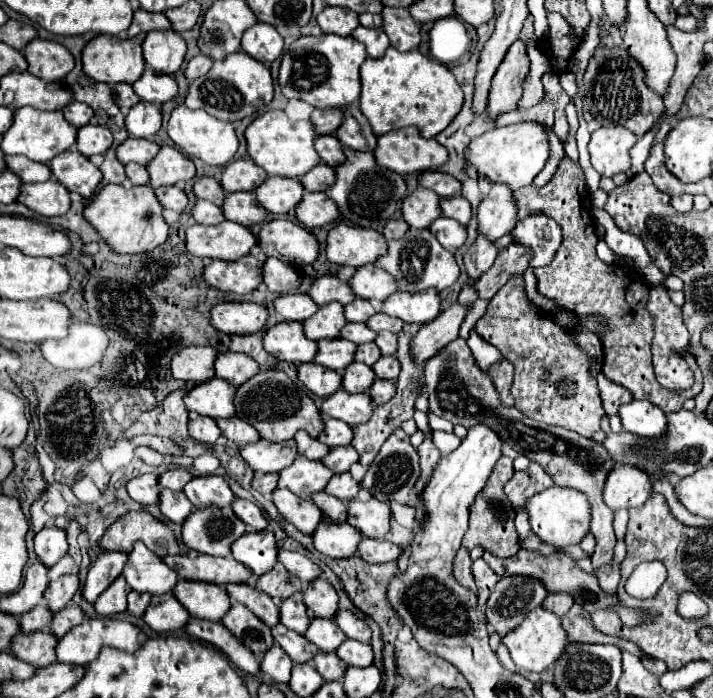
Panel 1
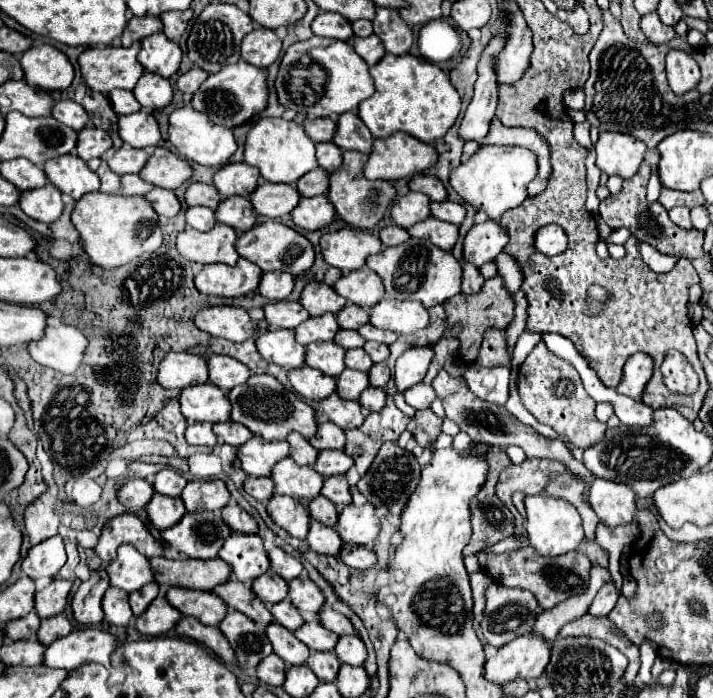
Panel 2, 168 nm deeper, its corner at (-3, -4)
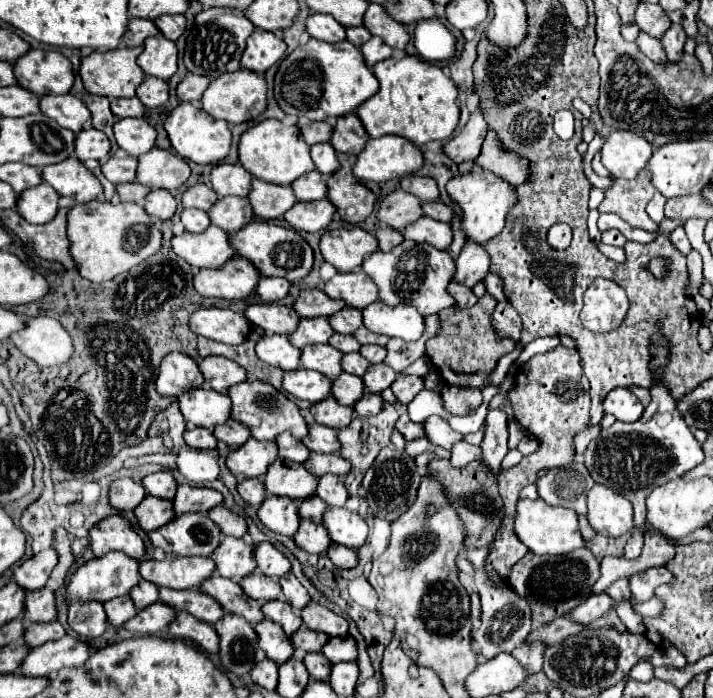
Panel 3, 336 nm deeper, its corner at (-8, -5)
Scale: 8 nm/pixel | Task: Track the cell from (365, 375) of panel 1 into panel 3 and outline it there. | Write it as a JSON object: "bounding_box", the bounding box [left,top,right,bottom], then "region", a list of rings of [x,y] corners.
{"bounding_box":[332,372,364,406],"region":[[[342,372],[340,378],[336,378],[334,384],[332,384],[332,396],[340,404],[354,406],[362,398],[362,394],[364,394],[364,382],[358,376],[352,376],[352,374]]]}

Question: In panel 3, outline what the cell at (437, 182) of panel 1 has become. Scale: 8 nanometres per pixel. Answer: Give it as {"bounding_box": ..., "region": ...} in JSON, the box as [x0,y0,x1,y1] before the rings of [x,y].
{"bounding_box":[400,176,440,202],"region":[[[406,176],[406,178],[400,180],[400,188],[410,192],[410,194],[414,194],[422,202],[432,202],[432,200],[440,198],[436,180],[426,178],[426,176]]]}

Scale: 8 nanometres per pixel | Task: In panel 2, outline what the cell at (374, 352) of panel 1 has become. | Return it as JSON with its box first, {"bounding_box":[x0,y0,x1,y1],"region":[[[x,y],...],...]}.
{"bounding_box":[345,349,373,371],"region":[[[349,349],[349,351],[345,353],[345,365],[347,365],[349,369],[369,371],[371,365],[373,365],[373,361],[371,361],[371,357],[369,357],[363,349]]]}

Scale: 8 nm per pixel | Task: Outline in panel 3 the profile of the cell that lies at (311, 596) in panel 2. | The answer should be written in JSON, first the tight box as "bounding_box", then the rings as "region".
{"bounding_box":[280,574,310,610],"region":[[[294,574],[282,576],[280,578],[280,586],[282,586],[282,594],[286,596],[286,600],[292,604],[294,610],[300,610],[304,606],[310,604],[310,594],[306,592],[306,588],[296,580]]]}

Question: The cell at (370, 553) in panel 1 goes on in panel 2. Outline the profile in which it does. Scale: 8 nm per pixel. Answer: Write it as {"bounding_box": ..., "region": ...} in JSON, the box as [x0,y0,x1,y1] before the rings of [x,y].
{"bounding_box":[339,543,377,569],"region":[[[349,543],[341,547],[339,559],[353,569],[371,569],[377,563],[377,557],[369,547],[355,547]]]}

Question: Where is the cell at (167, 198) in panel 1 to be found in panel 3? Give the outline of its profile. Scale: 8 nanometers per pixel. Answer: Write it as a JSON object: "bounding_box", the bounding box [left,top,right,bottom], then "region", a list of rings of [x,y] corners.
{"bounding_box":[146,190,176,220],"region":[[[150,190],[150,194],[146,196],[146,212],[150,216],[156,216],[156,218],[162,218],[162,220],[168,220],[174,216],[176,212],[176,198],[168,192],[168,190]]]}

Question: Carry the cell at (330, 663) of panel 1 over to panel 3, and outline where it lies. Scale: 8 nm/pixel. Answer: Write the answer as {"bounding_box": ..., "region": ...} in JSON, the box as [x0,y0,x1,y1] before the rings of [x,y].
{"bounding_box":[304,652,332,682],"region":[[[316,652],[316,654],[306,654],[304,656],[304,664],[310,672],[310,676],[314,680],[322,680],[322,682],[328,682],[328,672],[332,668],[330,660],[322,656],[322,652]]]}

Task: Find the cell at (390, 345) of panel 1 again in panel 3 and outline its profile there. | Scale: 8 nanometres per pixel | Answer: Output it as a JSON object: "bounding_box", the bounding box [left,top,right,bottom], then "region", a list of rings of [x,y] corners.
{"bounding_box":[360,346,386,364],"region":[[[362,346],[362,348],[360,348],[360,354],[362,354],[370,364],[378,364],[378,362],[384,362],[384,358],[386,358],[386,348],[382,348],[382,346]]]}

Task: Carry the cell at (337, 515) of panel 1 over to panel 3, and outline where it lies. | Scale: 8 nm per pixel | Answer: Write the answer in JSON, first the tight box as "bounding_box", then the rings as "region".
{"bounding_box":[300,496,328,524],"region":[[[312,496],[312,498],[308,498],[308,500],[304,500],[300,504],[300,516],[308,518],[308,520],[312,520],[316,524],[322,524],[326,508],[328,508],[328,504],[324,504],[318,496]]]}

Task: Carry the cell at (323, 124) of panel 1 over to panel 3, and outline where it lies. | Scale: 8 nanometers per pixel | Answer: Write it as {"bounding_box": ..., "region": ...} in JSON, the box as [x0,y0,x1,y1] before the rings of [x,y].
{"bounding_box":[300,122,332,144],"region":[[[310,122],[308,126],[300,128],[304,140],[308,140],[308,144],[320,144],[320,142],[330,142],[332,138],[332,126],[328,122]]]}

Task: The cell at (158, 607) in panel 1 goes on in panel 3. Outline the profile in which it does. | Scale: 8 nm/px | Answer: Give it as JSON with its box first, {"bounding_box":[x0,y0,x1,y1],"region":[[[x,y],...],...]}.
{"bounding_box":[124,602,176,636],"region":[[[156,602],[140,610],[132,620],[124,624],[124,628],[136,636],[150,636],[150,634],[164,632],[174,618],[176,618],[174,608],[168,608],[168,604],[164,602]]]}

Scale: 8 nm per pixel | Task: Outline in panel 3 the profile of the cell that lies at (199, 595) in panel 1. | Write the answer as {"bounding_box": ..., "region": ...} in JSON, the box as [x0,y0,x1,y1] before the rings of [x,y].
{"bounding_box":[160,588,224,624],"region":[[[160,588],[160,600],[172,606],[174,610],[184,610],[192,614],[194,618],[208,622],[208,624],[216,624],[216,620],[220,620],[220,616],[224,614],[222,606],[212,596],[200,590],[176,592],[172,588]]]}

